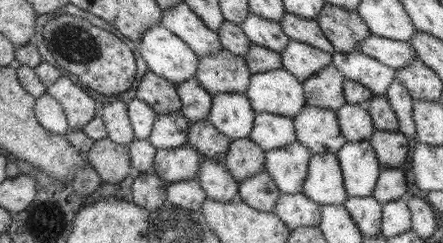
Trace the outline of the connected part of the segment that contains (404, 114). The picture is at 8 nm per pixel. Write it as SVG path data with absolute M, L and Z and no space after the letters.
M395 78L385 96L389 99L393 111L397 115L399 122L399 132L406 134L409 138L416 136L416 126L413 120L413 97L399 78Z

